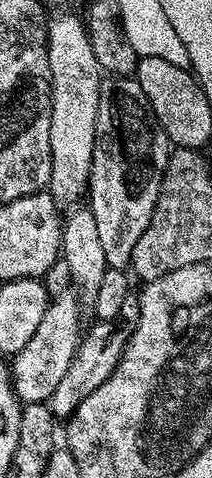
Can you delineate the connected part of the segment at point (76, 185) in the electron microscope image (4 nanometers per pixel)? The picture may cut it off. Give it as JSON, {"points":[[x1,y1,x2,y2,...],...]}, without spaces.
{"points":[[55,17,48,22,48,58,50,59,50,79,52,80,52,114,50,115,50,159,52,170,47,183,47,192,56,200,57,206,83,202,88,192,90,163,94,155,94,135,98,119,98,91,102,80,102,70,98,59,94,59,94,47,88,38,85,22,76,17]]}

